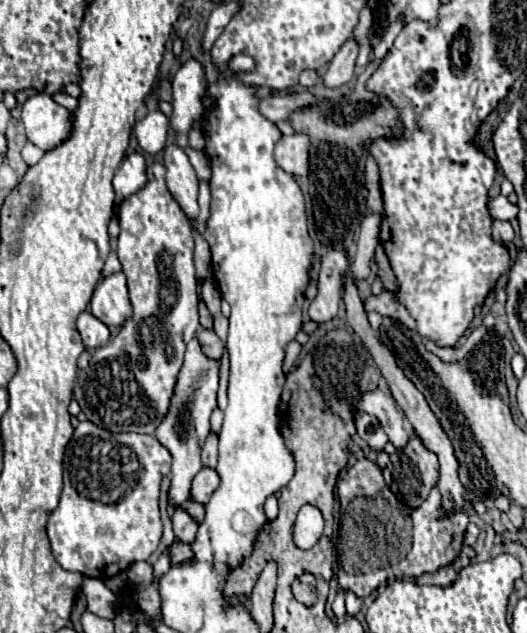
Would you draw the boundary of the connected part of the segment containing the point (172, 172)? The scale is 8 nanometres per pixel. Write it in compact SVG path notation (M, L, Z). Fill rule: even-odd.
M167 145L163 149L163 161L167 169L167 187L171 195L177 199L177 203L183 207L189 219L195 219L199 213L197 205L197 175L193 165L189 163L189 157L185 149L179 145Z

